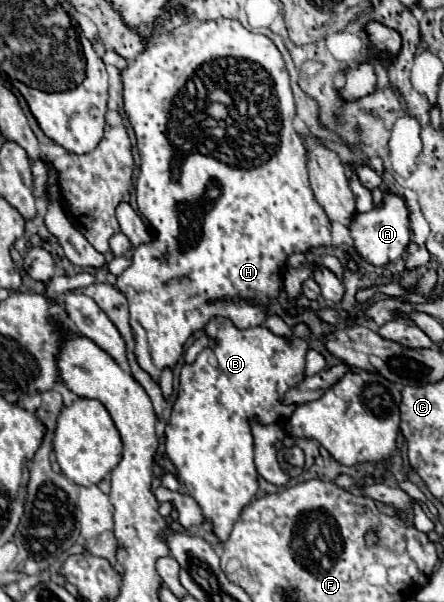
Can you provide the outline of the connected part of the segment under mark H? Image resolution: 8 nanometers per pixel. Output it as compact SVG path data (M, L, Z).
M234 19L202 21L194 25L186 23L170 33L164 33L154 45L150 45L144 53L140 53L134 61L130 61L128 69L122 73L122 81L124 81L124 111L128 115L128 121L134 127L138 151L142 159L140 177L136 183L136 201L138 201L140 213L148 219L150 229L154 231L156 237L154 237L154 243L136 247L134 263L124 271L128 275L124 279L118 279L118 287L130 303L130 327L132 327L134 341L136 341L136 347L134 347L136 361L158 383L162 371L168 367L172 369L182 357L186 339L196 329L202 329L212 317L218 317L218 315L228 317L238 329L256 327L264 323L266 315L262 311L262 305L266 305L268 299L278 297L278 291L282 285L280 273L286 267L286 257L298 251L308 253L314 247L330 245L332 243L330 219L314 197L314 191L308 181L308 169L306 169L306 147L292 127L296 107L294 107L294 97L292 97L292 89L290 89L290 81L288 81L282 55L266 35L252 33Z

